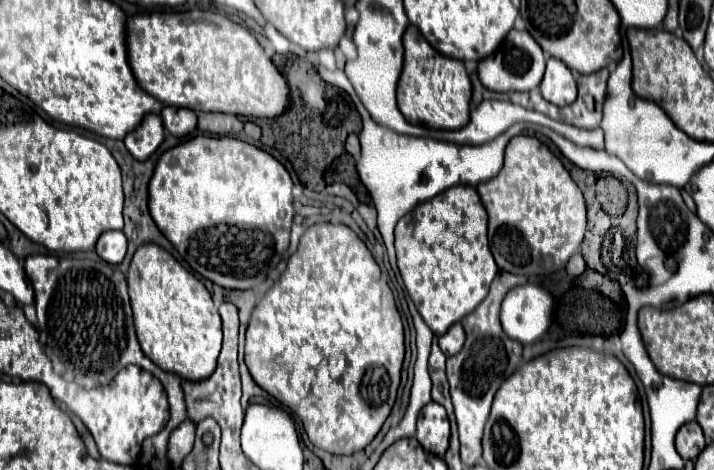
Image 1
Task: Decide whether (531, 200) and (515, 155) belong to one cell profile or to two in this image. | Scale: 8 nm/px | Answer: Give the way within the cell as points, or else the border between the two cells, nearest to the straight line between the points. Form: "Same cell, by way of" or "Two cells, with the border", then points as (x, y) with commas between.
Same cell, by way of (526, 170)

